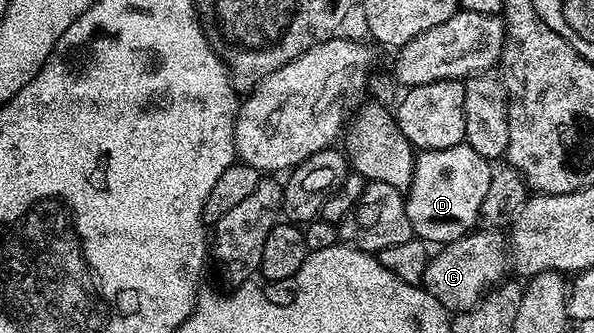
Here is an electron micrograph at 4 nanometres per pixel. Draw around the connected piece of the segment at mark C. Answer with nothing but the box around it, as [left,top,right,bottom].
[422,228,509,312]

